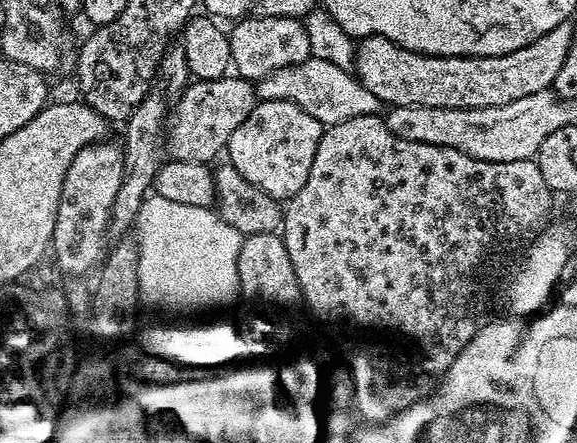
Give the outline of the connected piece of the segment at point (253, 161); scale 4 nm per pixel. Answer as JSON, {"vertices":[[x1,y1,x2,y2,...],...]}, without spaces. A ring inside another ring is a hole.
{"vertices":[[260,100,251,109,247,121,231,133,227,159,251,185,259,185,273,199,287,201,303,189,303,181,311,173,311,161,315,161,322,130,319,120,291,100]]}

